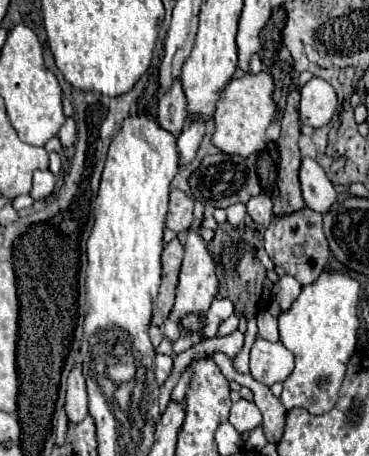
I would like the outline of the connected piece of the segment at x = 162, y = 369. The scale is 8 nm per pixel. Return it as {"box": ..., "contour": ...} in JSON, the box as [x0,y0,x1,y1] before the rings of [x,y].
{"box":[156,355,172,385],"contour":[[[156,355],[156,383],[162,385],[172,371],[172,357],[170,355]]]}

